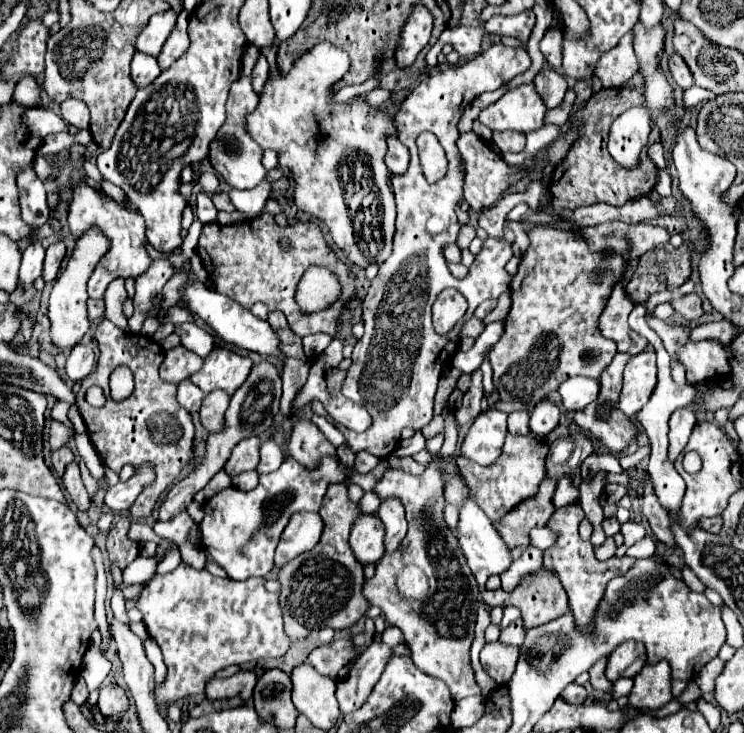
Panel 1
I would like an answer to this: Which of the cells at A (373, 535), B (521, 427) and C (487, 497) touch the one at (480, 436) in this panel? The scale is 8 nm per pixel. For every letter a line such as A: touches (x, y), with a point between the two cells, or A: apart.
A: apart
B: touches (506, 423)
C: touches (492, 462)

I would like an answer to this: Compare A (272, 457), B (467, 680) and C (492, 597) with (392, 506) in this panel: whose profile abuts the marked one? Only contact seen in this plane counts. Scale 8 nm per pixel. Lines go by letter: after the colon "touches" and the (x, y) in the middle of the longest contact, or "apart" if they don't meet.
A: apart
B: touches (405, 518)
C: apart

